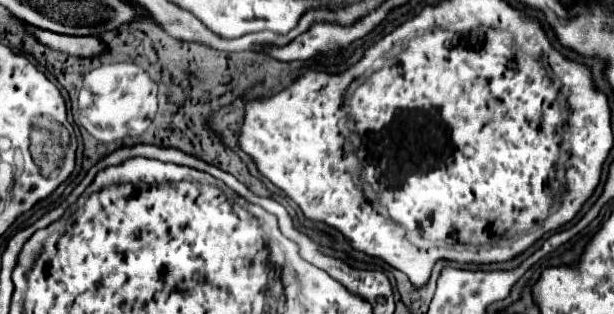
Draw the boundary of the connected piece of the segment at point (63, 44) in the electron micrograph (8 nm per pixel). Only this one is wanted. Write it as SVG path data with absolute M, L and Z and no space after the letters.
M26 26L40 44L50 46L54 50L62 50L66 54L74 54L74 56L92 56L92 54L102 54L106 50L106 44L96 38L96 36L62 36L62 34L54 34L54 32L46 32L34 26Z

